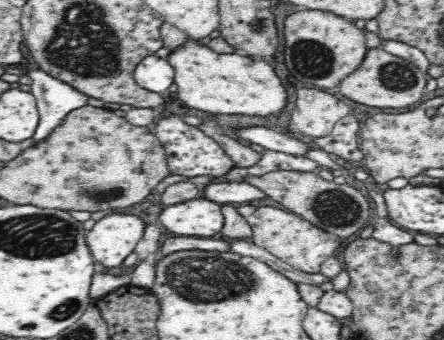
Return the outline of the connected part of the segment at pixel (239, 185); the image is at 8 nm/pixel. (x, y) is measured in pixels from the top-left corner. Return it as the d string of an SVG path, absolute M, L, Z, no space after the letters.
M248 182L208 183L202 190L201 196L212 202L226 204L227 202L250 202L251 200L266 198L262 190Z

